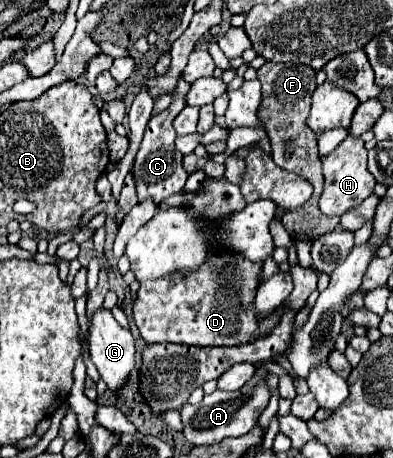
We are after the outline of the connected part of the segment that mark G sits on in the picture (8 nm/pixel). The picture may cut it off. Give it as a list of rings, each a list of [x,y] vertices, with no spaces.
[[[101,309],[93,315],[93,329],[91,329],[91,337],[89,337],[89,353],[91,353],[91,361],[95,363],[95,367],[101,373],[101,379],[107,383],[107,389],[117,395],[129,381],[129,375],[135,367],[135,339],[131,335],[129,329],[123,329],[109,311]]]

